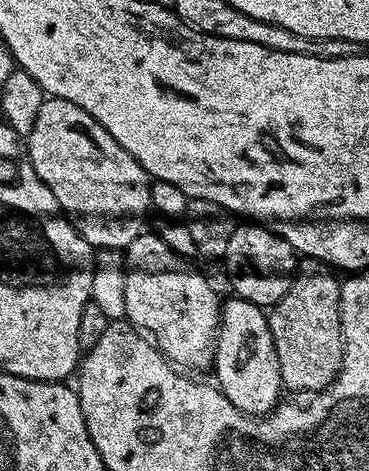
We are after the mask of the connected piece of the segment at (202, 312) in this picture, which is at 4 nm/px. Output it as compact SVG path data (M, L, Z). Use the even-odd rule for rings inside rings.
M149 232L140 233L126 248L126 269L124 271L124 275L126 276L126 312L124 313L124 318L127 319L131 325L135 326L137 330L150 336L156 349L159 350L173 366L183 368L188 372L196 372L192 370L204 370L207 366L209 369L216 360L216 334L220 330L220 307L222 305L222 298L216 295L216 290L208 283L207 276L199 274L199 272L192 267L192 264L185 261L180 255L175 254L174 251L163 242L159 233L148 233Z

